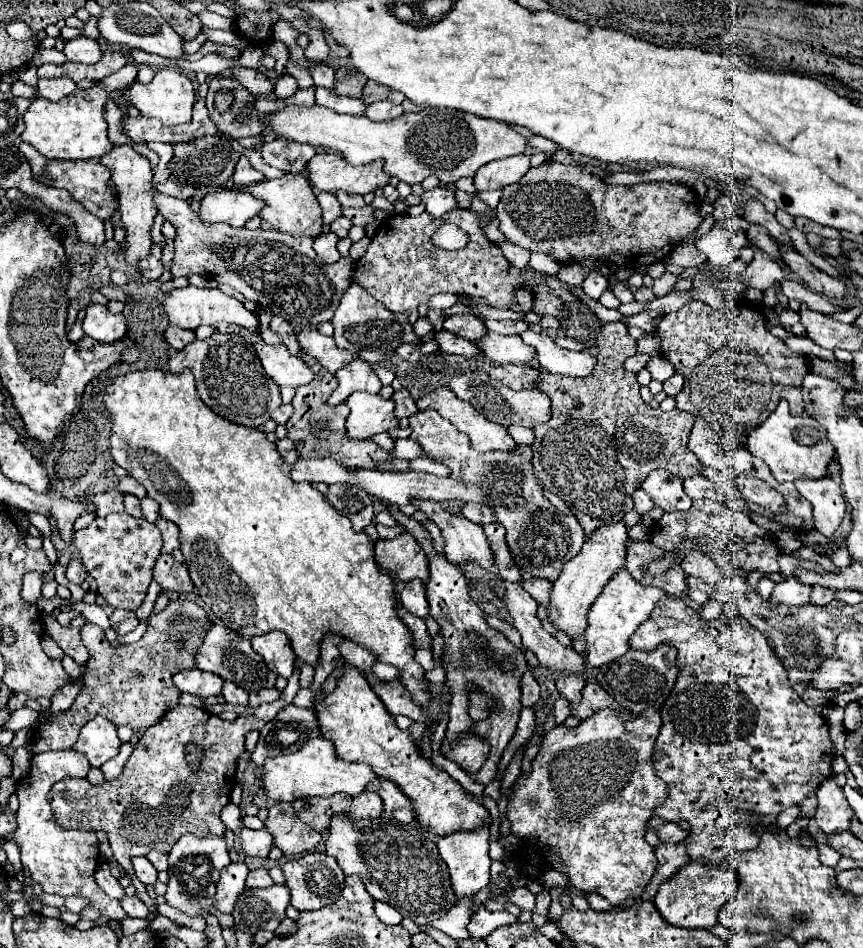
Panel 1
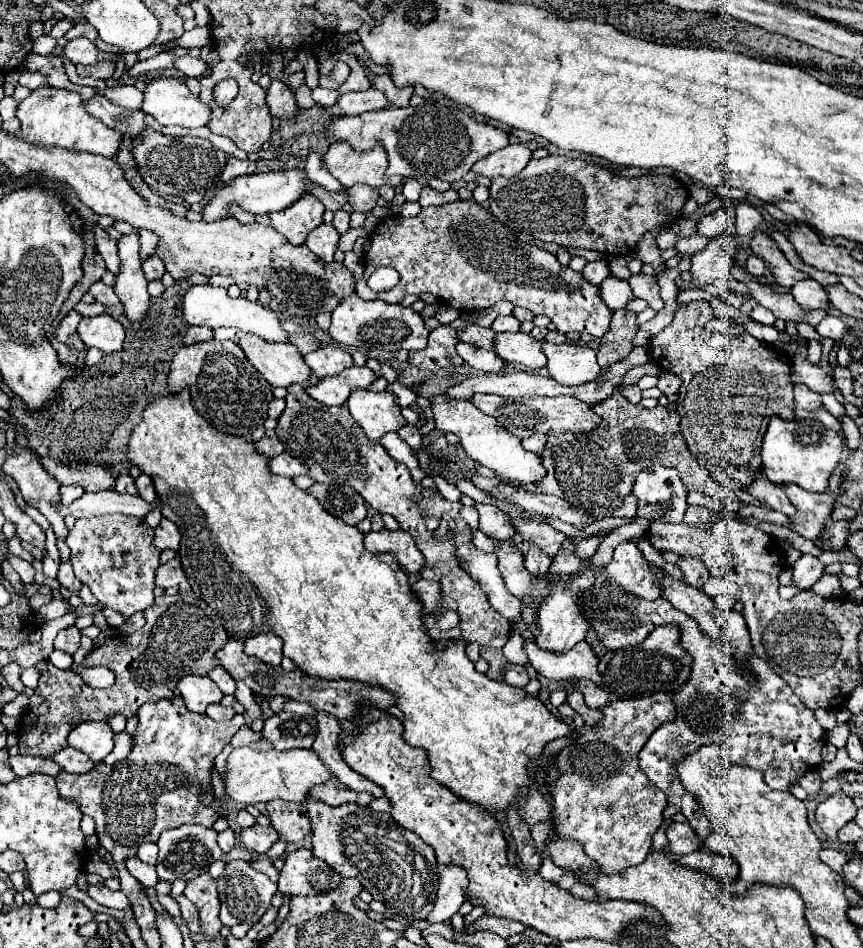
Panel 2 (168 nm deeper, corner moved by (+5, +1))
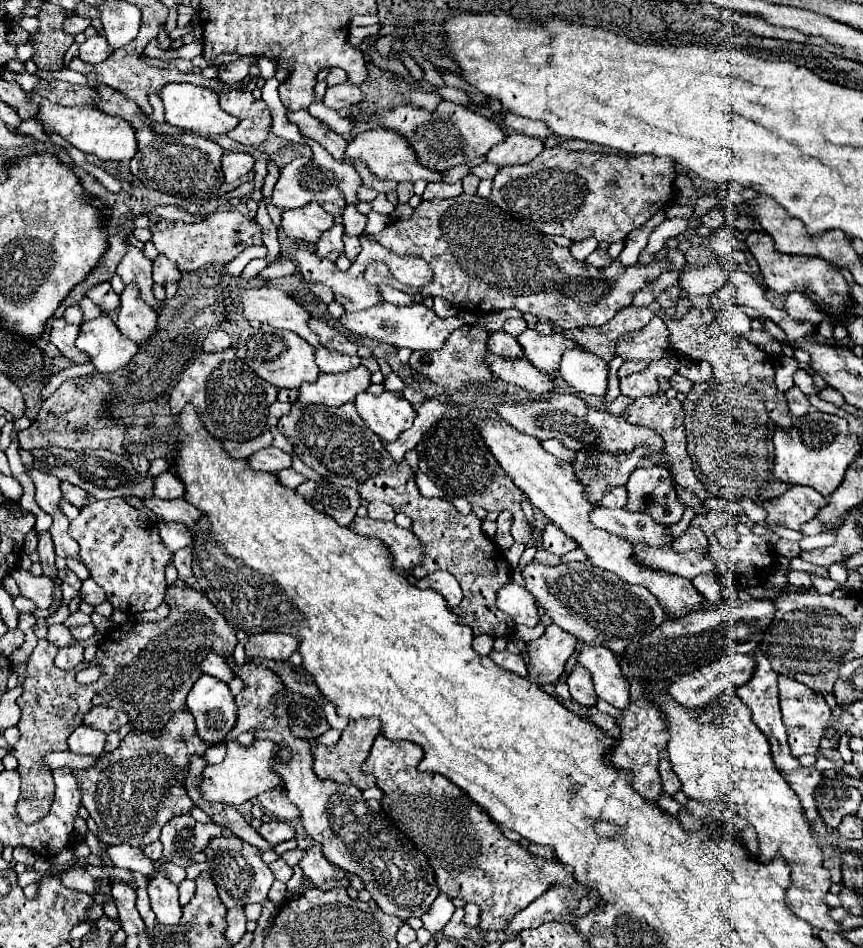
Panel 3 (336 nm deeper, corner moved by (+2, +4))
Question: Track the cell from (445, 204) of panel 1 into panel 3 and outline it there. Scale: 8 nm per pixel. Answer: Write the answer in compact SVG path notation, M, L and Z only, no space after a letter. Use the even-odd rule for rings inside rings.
M430 182L422 194L422 200L434 200L434 198L454 198L462 194L462 182L446 184L446 182Z

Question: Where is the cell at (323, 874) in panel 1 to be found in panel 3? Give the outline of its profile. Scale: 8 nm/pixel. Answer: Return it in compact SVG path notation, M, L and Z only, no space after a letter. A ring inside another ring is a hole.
M314 844L306 856L300 860L300 868L304 870L304 874L312 880L314 886L320 886L322 880L328 880L328 878L344 878L346 876L346 870L330 864L324 854L322 854L322 846L320 844Z

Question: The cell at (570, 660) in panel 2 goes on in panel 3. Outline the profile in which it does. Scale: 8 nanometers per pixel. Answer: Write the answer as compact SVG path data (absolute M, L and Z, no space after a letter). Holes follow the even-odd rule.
M580 646L578 664L590 670L596 694L608 704L624 710L630 706L630 684L618 668L616 656L604 646Z

